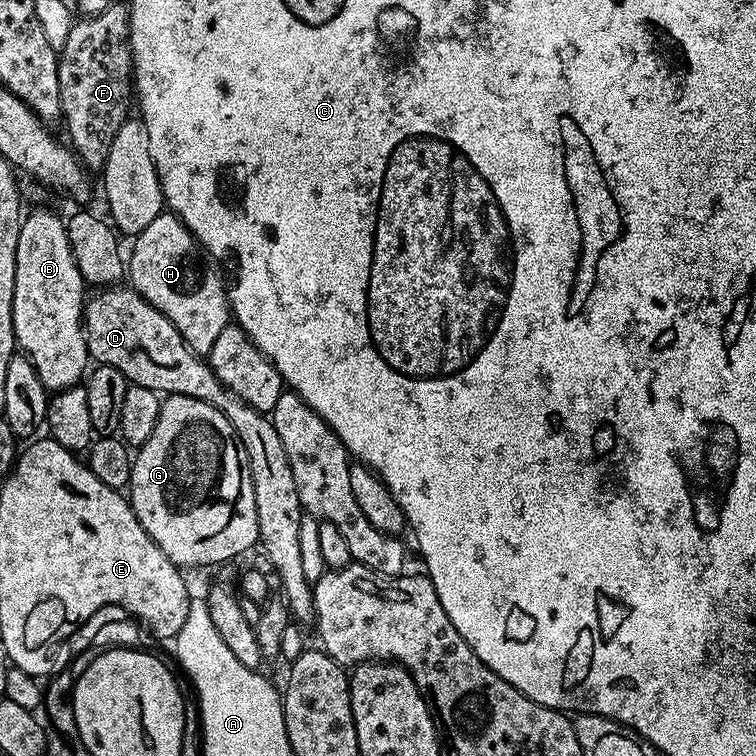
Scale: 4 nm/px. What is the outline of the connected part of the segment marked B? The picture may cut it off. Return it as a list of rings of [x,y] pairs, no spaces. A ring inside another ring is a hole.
[[[44,208],[29,216],[27,213],[20,222],[16,247],[12,333],[16,335],[19,351],[27,356],[34,370],[38,370],[38,378],[42,378],[49,390],[77,387],[89,367],[83,321],[84,288],[86,281],[74,262],[65,221]]]

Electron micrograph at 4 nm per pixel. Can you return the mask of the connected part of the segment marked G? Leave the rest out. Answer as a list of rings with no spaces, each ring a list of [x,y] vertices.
[[[174,394],[161,399],[158,422],[154,422],[150,438],[135,449],[126,496],[142,530],[146,530],[162,554],[181,569],[224,564],[242,555],[247,548],[257,547],[260,531],[248,456],[228,419],[198,398]]]

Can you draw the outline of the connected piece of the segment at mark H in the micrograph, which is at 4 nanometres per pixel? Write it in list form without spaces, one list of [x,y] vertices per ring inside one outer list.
[[[163,211],[158,214],[158,218],[154,218],[154,222],[150,222],[150,226],[146,226],[146,230],[142,230],[131,241],[132,253],[127,253],[126,256],[126,280],[132,289],[138,293],[146,302],[150,302],[150,306],[154,306],[162,314],[166,314],[166,318],[170,318],[170,322],[174,322],[174,326],[178,330],[178,334],[182,334],[182,338],[188,343],[188,347],[197,354],[207,354],[210,346],[214,346],[214,338],[218,338],[218,334],[222,334],[222,330],[228,323],[230,323],[230,309],[228,306],[228,288],[226,287],[226,276],[222,271],[219,263],[213,262],[207,255],[202,254],[202,249],[194,239],[191,232],[183,224],[179,218],[176,217],[175,212]]]

